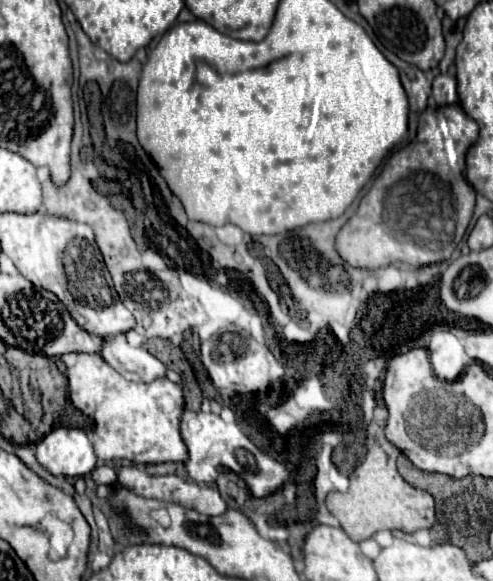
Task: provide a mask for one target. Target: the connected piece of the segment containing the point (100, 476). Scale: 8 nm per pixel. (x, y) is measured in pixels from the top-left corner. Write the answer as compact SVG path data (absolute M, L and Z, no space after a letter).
M99 466L93 472L93 480L95 480L95 484L113 486L117 482L117 474L115 474L115 470L111 466Z

